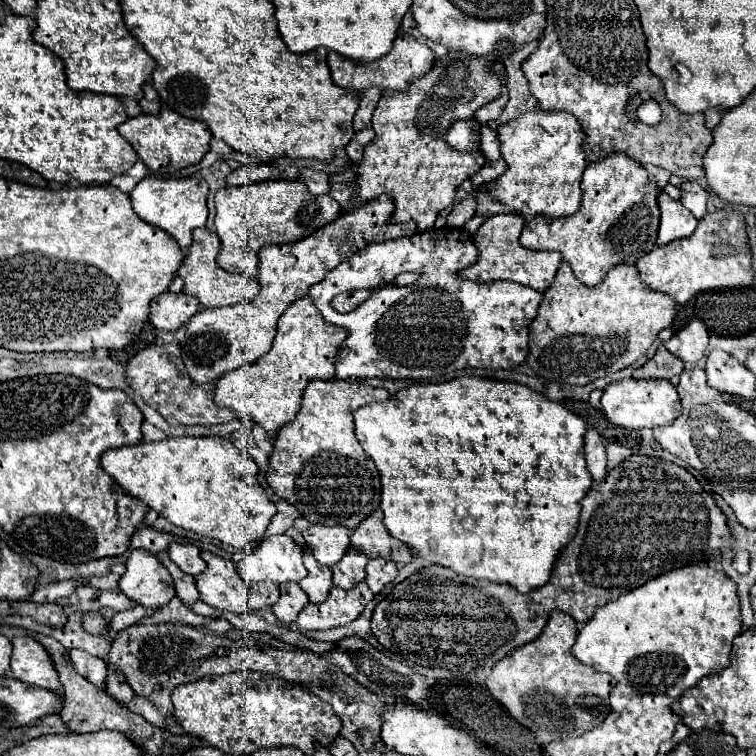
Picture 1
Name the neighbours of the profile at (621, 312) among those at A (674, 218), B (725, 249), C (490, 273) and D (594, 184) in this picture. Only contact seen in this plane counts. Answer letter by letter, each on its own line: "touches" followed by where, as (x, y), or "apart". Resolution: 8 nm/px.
A: apart
B: touches (652, 287)
C: touches (554, 277)
D: touches (601, 280)

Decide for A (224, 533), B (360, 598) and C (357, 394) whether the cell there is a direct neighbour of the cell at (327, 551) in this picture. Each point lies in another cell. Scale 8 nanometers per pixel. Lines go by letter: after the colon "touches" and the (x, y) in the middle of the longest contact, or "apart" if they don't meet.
A: apart
B: apart
C: touches (332, 525)

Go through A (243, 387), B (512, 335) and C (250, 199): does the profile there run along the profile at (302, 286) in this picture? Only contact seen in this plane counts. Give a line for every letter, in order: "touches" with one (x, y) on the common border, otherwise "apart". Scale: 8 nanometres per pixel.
A: touches (271, 342)
B: touches (355, 253)
C: touches (304, 237)

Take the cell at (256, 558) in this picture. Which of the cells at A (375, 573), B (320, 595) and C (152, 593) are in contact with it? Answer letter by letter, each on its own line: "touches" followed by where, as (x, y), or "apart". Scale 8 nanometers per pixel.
A: apart
B: touches (303, 565)
C: apart

